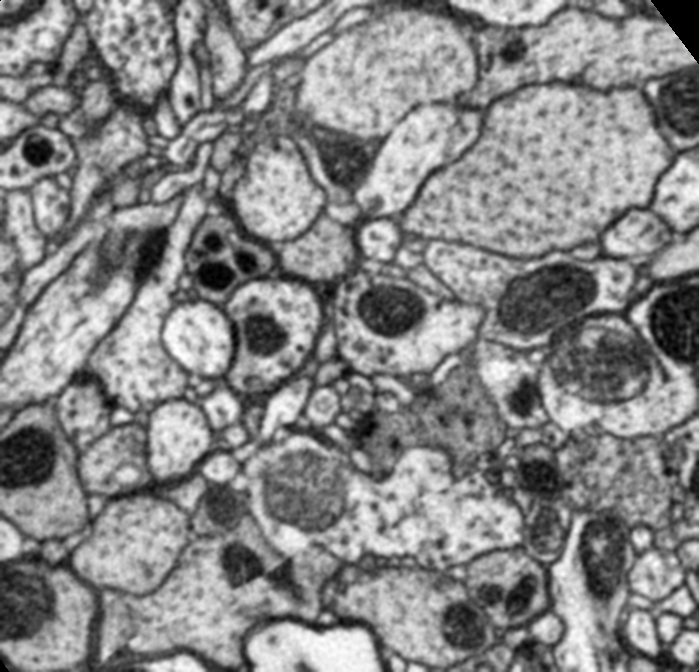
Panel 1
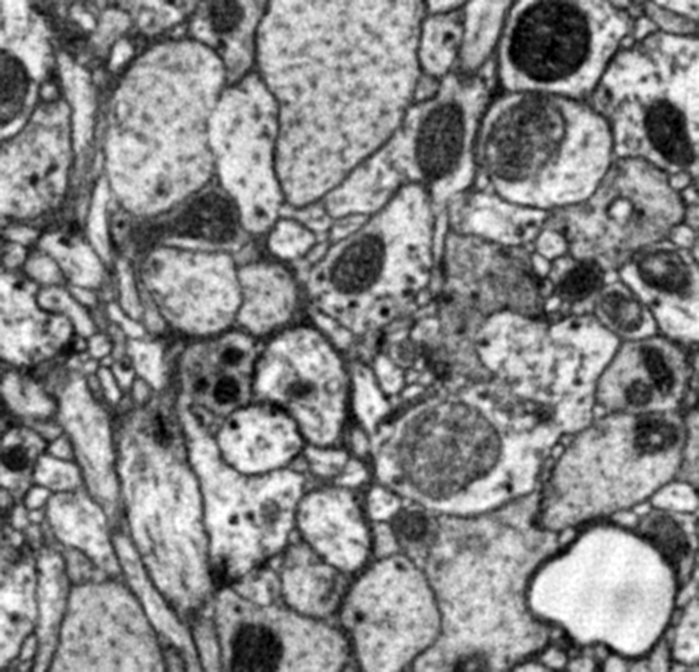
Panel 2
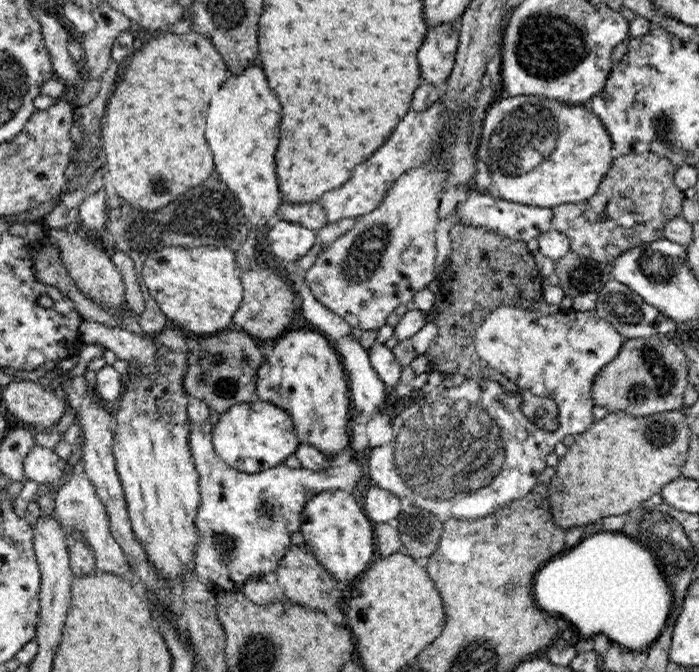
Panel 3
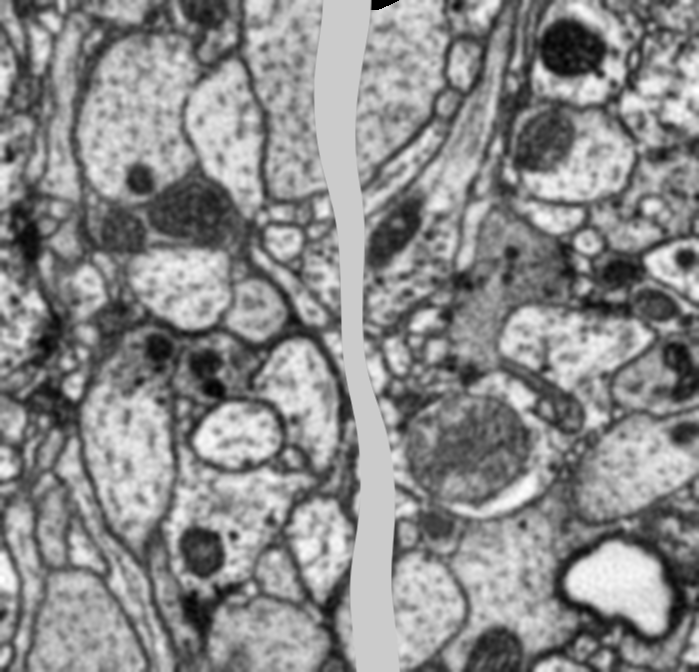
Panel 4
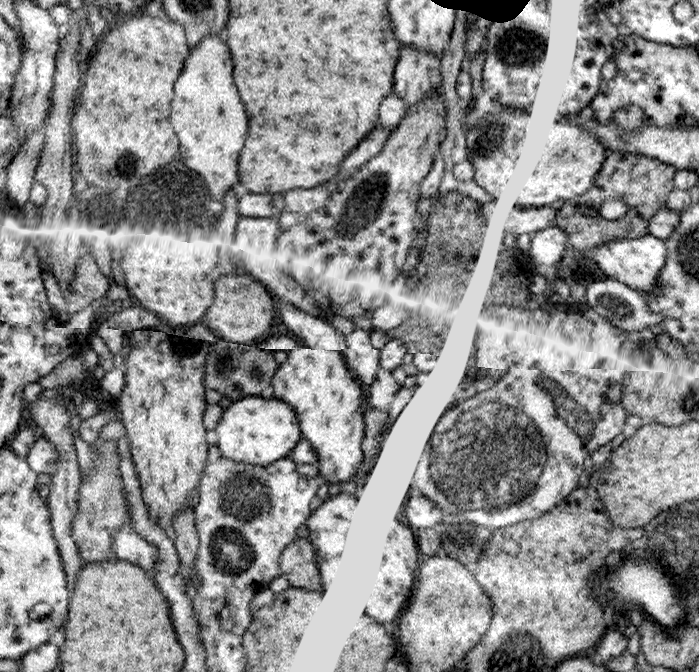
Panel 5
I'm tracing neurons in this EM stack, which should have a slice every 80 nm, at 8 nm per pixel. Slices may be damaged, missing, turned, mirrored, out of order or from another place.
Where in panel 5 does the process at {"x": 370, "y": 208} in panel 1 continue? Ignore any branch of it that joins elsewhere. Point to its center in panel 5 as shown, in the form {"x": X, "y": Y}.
{"x": 206, "y": 111}

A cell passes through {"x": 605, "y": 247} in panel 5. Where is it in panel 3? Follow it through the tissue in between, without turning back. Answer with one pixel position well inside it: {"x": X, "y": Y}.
{"x": 658, "y": 272}

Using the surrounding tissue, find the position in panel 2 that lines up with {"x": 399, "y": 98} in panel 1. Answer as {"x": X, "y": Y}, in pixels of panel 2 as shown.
{"x": 191, "y": 138}

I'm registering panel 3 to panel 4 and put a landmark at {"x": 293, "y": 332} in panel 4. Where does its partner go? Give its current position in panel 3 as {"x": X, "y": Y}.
{"x": 299, "y": 332}

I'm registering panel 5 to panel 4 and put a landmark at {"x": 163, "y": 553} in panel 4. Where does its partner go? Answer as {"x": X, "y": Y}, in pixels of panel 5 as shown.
{"x": 196, "y": 550}

